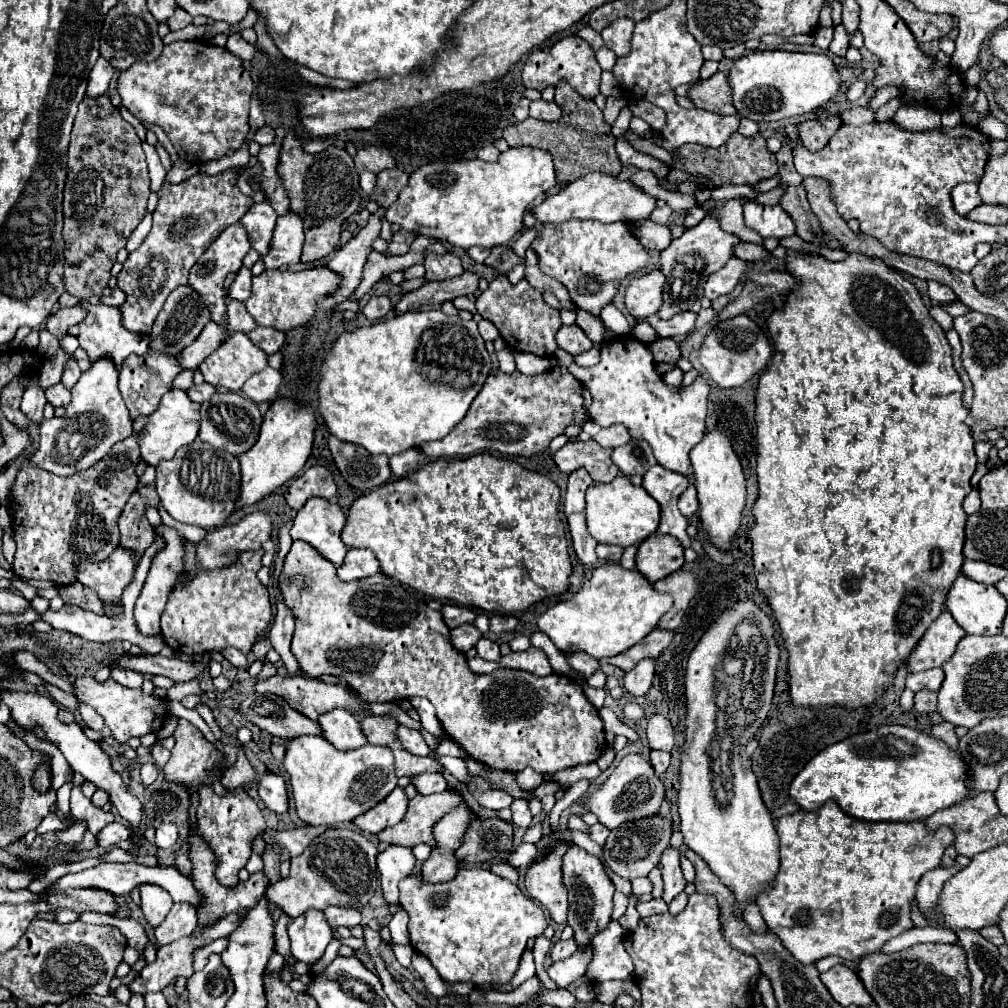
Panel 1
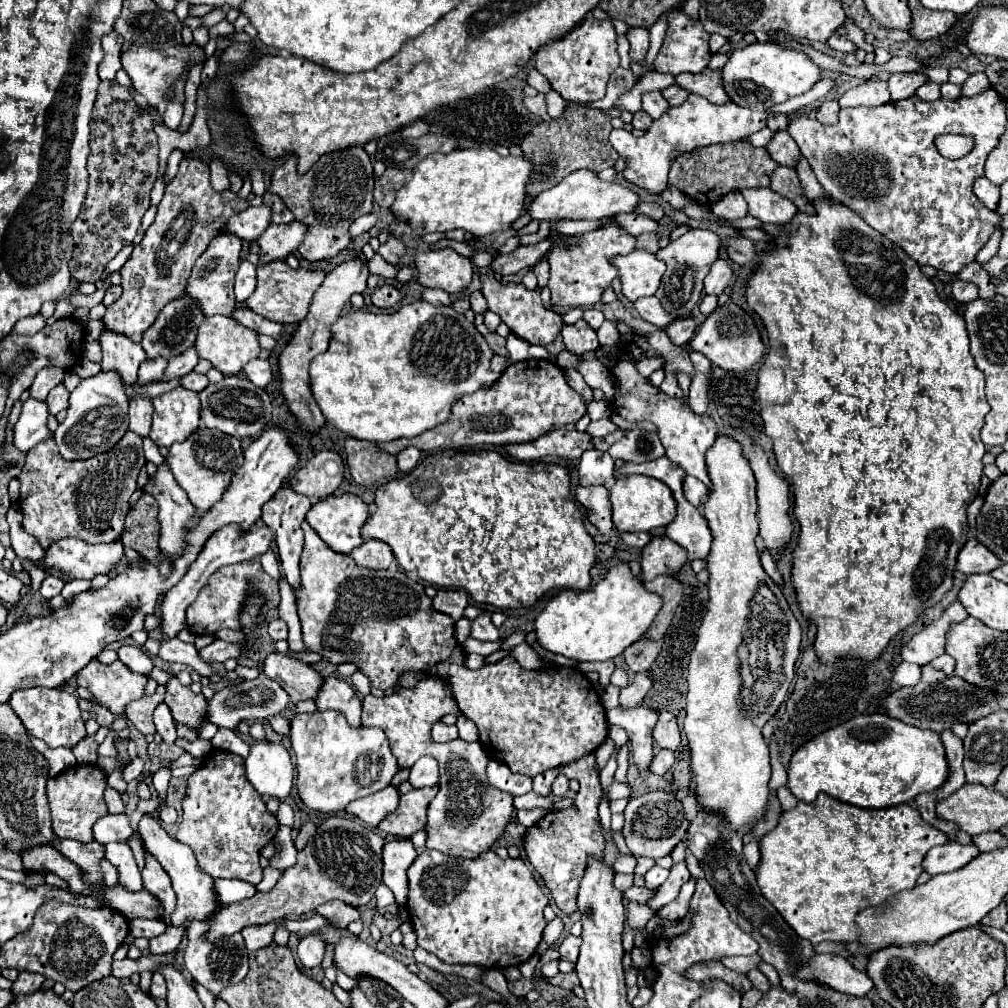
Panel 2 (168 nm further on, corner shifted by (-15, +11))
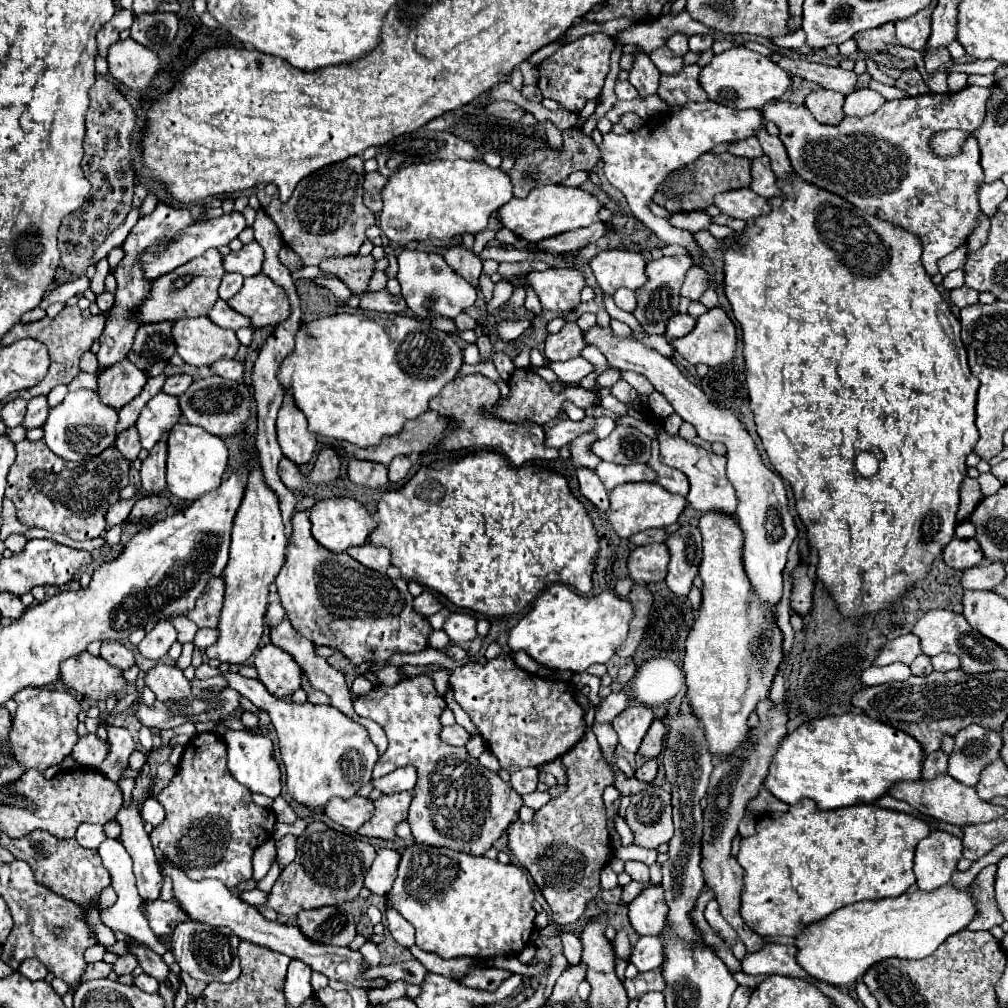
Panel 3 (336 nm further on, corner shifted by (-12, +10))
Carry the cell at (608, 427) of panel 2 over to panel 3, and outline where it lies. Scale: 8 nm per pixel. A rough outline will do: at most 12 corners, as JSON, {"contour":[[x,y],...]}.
{"contour":[[594,418],[562,420],[546,430],[546,442],[562,448],[596,426]]}

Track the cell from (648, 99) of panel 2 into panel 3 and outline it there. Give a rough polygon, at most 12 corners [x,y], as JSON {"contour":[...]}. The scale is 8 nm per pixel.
{"contour":[[616,80],[616,96],[634,100],[640,94],[628,80]]}

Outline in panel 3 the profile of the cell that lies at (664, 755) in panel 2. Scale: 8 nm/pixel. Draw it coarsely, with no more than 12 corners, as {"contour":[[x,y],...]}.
{"contour":[[646,760],[636,778],[652,782],[658,774],[658,760]]}

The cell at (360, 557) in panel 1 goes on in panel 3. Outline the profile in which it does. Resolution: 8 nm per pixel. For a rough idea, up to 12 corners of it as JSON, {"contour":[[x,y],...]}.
{"contour":[[364,544],[346,552],[366,568],[386,572],[390,552],[382,546]]}

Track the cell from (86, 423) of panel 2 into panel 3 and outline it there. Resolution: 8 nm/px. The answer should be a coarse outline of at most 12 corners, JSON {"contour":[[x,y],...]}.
{"contour":[[80,388],[52,408],[44,442],[86,460],[116,442],[118,410]]}

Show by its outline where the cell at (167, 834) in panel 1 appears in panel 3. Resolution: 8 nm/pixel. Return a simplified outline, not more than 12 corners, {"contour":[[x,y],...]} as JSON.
{"contour":[[156,798],[142,806],[142,818],[158,826],[166,818],[164,806]]}

